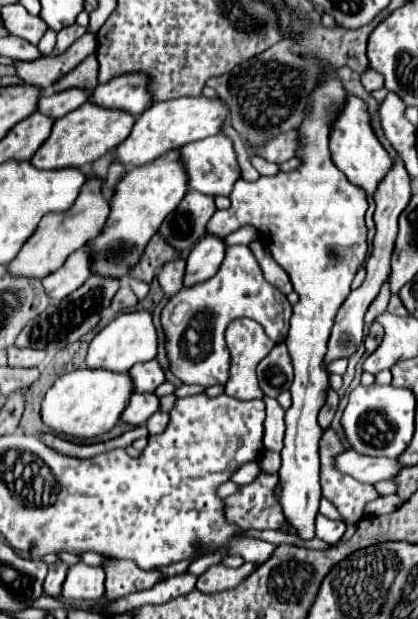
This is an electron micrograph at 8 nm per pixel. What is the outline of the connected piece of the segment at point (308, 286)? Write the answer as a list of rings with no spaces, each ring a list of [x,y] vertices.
[[[331,75],[311,95],[311,107],[299,127],[301,149],[297,157],[303,159],[301,167],[273,177],[261,177],[255,183],[237,179],[229,195],[231,207],[217,211],[207,223],[209,235],[227,237],[237,231],[241,223],[253,225],[259,231],[261,243],[269,249],[273,259],[289,273],[293,289],[299,293],[299,303],[293,307],[291,329],[285,339],[293,359],[294,379],[291,383],[293,405],[285,413],[287,433],[281,451],[283,465],[281,477],[281,507],[287,521],[299,537],[313,539],[313,521],[319,511],[321,485],[319,485],[319,439],[323,435],[317,423],[317,413],[325,403],[325,371],[321,369],[327,341],[331,335],[337,307],[351,291],[351,281],[367,257],[367,195],[361,187],[349,183],[335,167],[329,153],[329,125],[345,101],[341,81]]]

